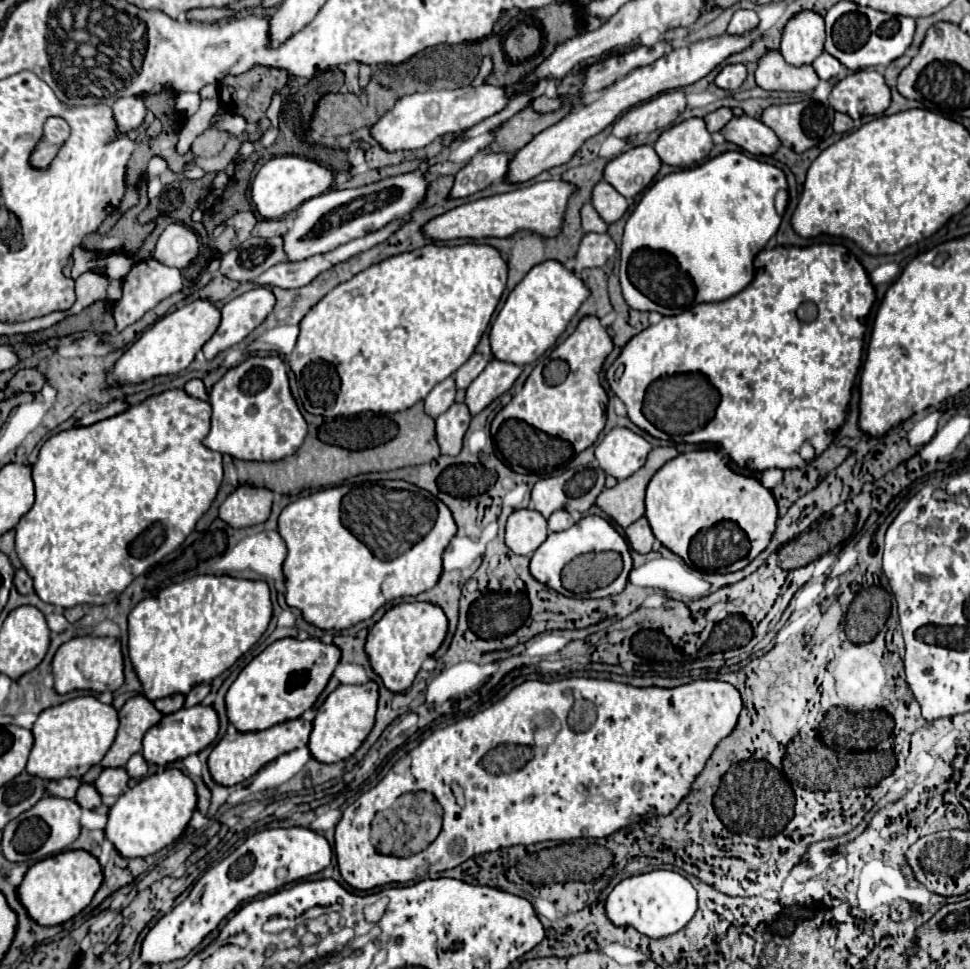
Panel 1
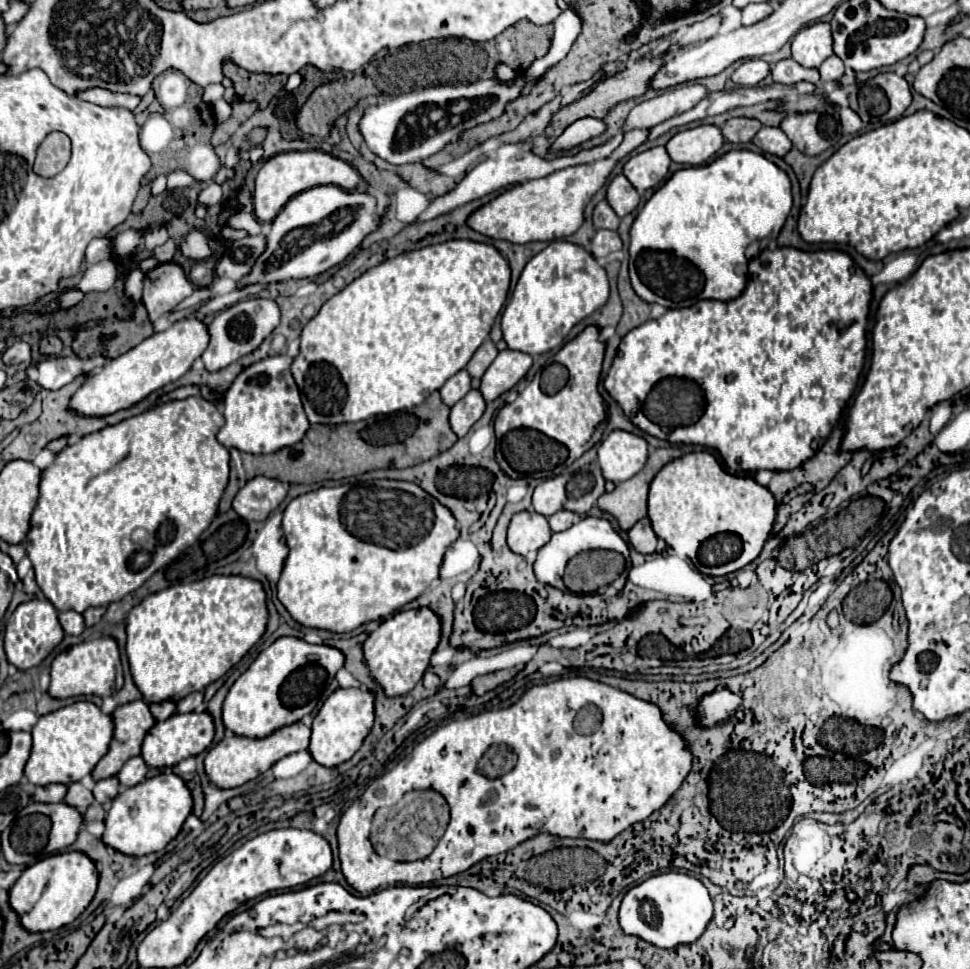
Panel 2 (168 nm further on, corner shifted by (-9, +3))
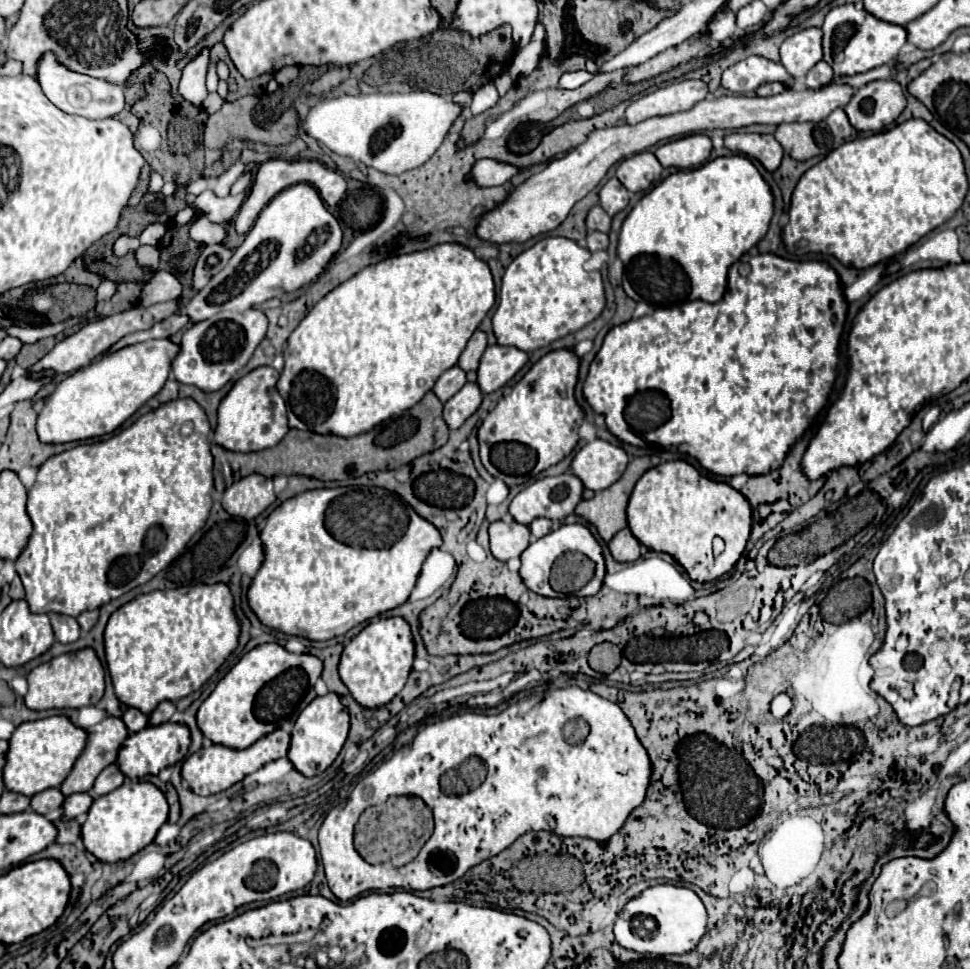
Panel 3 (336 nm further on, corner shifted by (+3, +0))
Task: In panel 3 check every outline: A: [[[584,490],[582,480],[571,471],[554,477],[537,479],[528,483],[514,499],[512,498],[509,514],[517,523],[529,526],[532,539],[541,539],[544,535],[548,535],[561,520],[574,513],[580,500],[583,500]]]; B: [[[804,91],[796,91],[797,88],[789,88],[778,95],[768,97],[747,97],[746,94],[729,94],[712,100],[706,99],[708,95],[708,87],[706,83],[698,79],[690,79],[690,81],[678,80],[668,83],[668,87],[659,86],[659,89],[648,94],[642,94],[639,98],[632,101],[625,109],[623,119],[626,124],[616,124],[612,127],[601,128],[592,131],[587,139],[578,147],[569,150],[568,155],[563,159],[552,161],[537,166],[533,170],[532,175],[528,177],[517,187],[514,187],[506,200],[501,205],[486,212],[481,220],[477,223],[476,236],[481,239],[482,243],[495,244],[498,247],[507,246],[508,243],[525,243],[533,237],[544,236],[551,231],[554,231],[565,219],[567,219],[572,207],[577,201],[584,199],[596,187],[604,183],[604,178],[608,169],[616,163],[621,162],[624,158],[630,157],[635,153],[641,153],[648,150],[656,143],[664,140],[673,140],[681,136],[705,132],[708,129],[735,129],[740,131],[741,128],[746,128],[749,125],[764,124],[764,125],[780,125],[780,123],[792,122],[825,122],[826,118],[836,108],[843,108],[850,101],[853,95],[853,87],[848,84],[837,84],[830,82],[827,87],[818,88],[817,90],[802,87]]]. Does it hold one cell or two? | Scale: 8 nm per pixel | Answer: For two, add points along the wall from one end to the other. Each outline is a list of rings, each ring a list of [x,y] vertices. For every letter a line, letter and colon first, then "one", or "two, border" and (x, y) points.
A: two, border (556, 523), (549, 518), (539, 517), (529, 526)
B: two, border (705, 98), (699, 100), (686, 110), (650, 116), (634, 124), (626, 124)

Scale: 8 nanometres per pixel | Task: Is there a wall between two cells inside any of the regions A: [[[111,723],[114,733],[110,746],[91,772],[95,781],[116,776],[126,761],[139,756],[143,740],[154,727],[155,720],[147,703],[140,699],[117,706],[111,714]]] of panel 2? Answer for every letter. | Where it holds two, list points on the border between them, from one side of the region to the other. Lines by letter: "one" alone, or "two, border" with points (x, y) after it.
A: one

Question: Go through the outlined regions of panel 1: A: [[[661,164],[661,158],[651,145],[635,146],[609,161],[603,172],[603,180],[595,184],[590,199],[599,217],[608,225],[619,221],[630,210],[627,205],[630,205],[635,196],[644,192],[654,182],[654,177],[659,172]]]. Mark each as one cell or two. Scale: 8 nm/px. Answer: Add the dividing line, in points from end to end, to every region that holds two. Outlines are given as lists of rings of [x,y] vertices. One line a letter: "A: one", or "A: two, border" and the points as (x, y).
A: two, border (603, 180), (608, 182), (629, 202)

